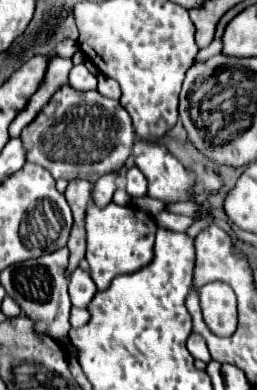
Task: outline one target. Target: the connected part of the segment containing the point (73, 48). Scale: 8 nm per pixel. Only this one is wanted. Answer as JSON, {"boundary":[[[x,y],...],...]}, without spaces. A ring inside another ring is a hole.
{"boundary":[[[65,39],[57,43],[57,47],[55,47],[55,55],[63,58],[72,57],[77,50],[79,50],[77,41]]]}

